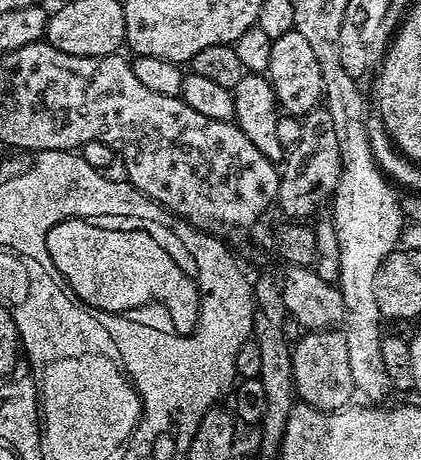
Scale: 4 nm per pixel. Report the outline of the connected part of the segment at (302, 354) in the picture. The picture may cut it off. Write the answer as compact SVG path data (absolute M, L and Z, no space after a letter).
M308 331L299 341L294 341L291 357L295 394L302 403L323 412L338 412L352 403L351 396L354 397L356 391L353 374L349 374L349 353L342 331Z

